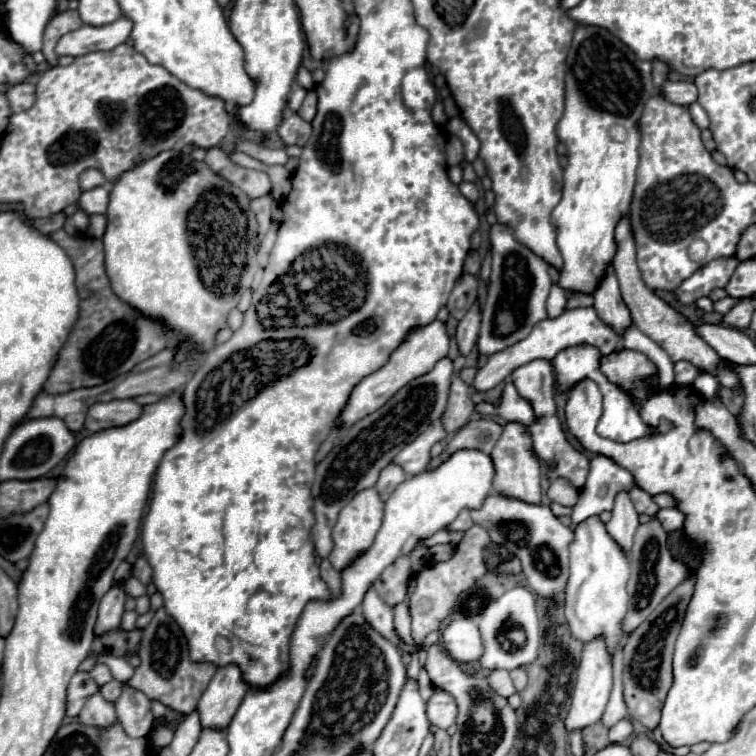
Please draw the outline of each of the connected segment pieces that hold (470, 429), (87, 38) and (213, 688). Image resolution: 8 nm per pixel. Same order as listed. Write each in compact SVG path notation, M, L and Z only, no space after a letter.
M489 420L467 422L461 430L455 432L455 436L449 440L445 450L439 456L431 458L427 468L441 466L457 450L481 450L481 452L489 454L493 450L493 446L495 446L497 438L501 436L501 430L503 428L497 422L489 422Z
M125 16L109 26L81 26L59 38L55 44L55 54L75 58L97 50L113 50L129 38L131 26L133 24Z
M237 664L217 668L197 706L201 726L213 726L217 730L225 728L237 712L247 690L249 684L243 680L243 672Z

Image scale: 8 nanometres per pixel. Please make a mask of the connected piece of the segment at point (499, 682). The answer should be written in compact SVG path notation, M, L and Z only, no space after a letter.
M493 670L493 672L487 676L487 680L489 680L489 686L491 686L499 696L509 698L511 694L515 694L515 686L513 686L507 670Z

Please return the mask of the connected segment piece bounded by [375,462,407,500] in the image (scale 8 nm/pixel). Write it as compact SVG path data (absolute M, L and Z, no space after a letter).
M389 464L383 472L381 472L381 476L379 476L379 480L377 480L377 492L379 492L379 496L381 496L381 500L387 500L389 496L391 496L391 492L405 480L407 476L405 476L405 472L397 466L397 464Z

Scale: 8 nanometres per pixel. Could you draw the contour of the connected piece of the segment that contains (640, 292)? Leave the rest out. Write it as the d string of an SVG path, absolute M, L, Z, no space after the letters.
M627 216L619 222L615 234L617 234L617 254L615 254L615 260L613 260L613 270L615 270L615 276L617 276L619 286L621 286L621 296L623 296L625 304L629 306L629 310L633 314L633 324L645 336L649 336L653 342L659 342L659 346L669 354L669 358L673 362L687 360L693 366L713 374L719 380L719 384L729 386L729 388L739 388L739 378L733 374L731 368L723 366L723 360L717 354L713 354L713 350L709 350L709 346L705 346L705 340L697 338L697 334L693 330L693 324L683 314L673 310L667 302L657 298L655 292L649 290L645 286L645 282L641 280L641 274L639 274L639 268L637 268L637 258L635 258L635 242L633 242L633 234L629 230L629 218Z

